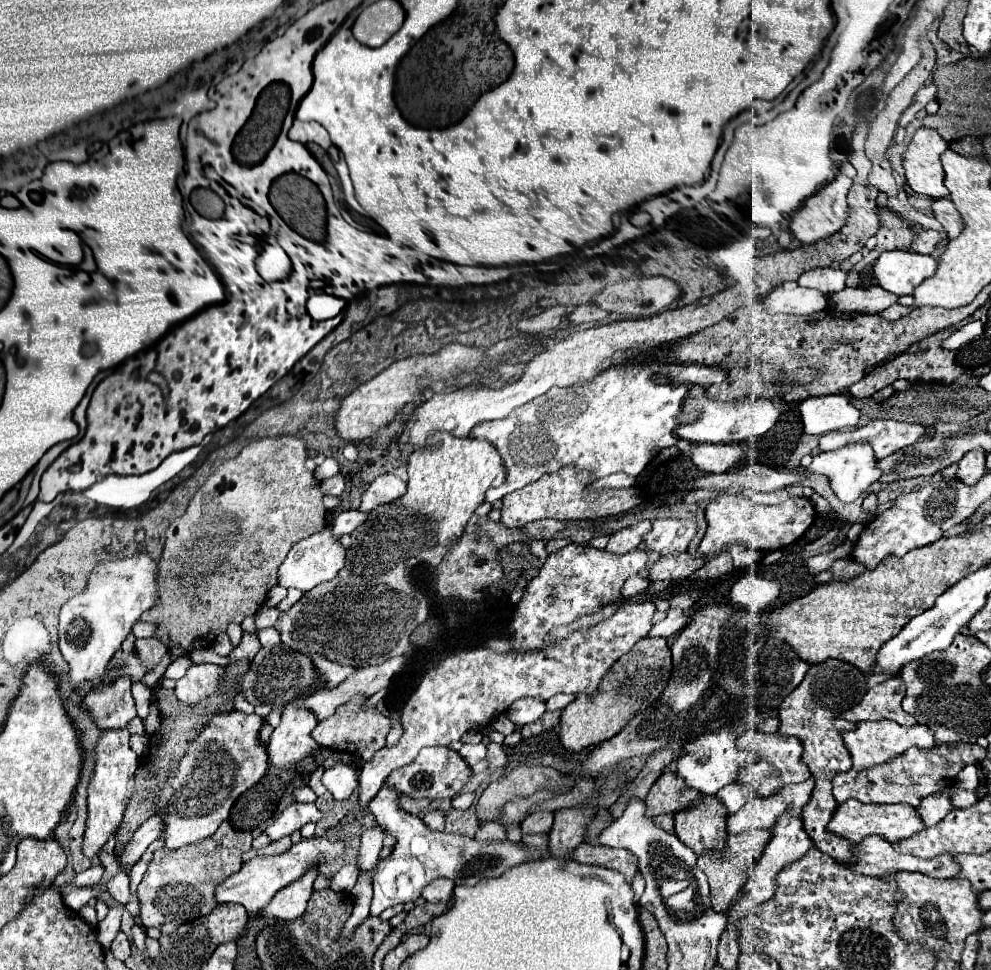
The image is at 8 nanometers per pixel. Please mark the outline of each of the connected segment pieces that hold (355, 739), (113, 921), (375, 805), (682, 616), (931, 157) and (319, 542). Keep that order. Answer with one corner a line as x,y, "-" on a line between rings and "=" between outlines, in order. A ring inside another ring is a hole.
353,696
347,704
339,706
331,718
317,724
317,728
313,730
313,738
321,746
329,746
339,752
349,752
361,760
371,760
375,756
375,752
385,746
385,736
391,730
391,720
387,716
381,716
375,708
365,712
363,702
365,702
365,698
=
109,908
109,914
105,920
97,924
97,942
103,950
109,950
113,938
117,936
121,926
121,908
=
383,784
377,796
369,802
369,810
375,816
377,824
397,838
395,850
389,858
379,862
379,868
375,872
371,916
379,916
385,908
395,904
415,902
421,890
435,878
449,878
453,880
453,884
475,886
481,878
501,876
505,870
531,860
531,850
525,844
513,844
509,840
501,844
477,842
469,836
429,830
419,816
413,816
399,808
399,792
395,788
389,788
389,784
=
681,608
669,610
669,612
667,612
667,618
661,620
661,622
657,622
657,624
651,628
649,636
651,636
651,638
655,638
655,636
671,638
673,634
681,632
681,628
685,628
685,624
687,624
689,620
691,620
689,610
681,610
=
919,128
907,150
903,152
903,168
907,186
931,198
949,196
949,190
943,184
943,166
939,156
947,150
947,142
931,128
=
325,526
321,532
297,542
289,550
287,558
279,566
279,586
283,586
283,588
297,588
301,592
309,592
311,588
319,586
321,582
333,580
337,576
337,572
345,566
345,554
347,554
347,550
341,544
341,540
333,538
331,526

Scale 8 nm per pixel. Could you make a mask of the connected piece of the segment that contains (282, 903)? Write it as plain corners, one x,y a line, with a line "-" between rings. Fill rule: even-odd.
311,868
303,878
279,890
277,896
273,896
273,900
261,910
261,916
279,918
279,920
299,918
307,908
315,878
317,878
317,868

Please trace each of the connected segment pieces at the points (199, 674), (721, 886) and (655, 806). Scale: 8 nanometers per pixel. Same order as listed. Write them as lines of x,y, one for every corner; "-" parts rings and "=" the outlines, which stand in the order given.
193,664
187,670
187,674
181,680
177,680
177,698
187,706
199,704
201,700
217,692
223,672
225,668
217,664
=
773,828
761,830
761,832
743,832
737,836
725,836
725,850
723,852
705,852
697,858
697,868
705,872
711,886
711,906
715,912
727,912
731,900
741,892
743,884
747,882
747,868
751,864
757,864
757,860
763,856
765,844
771,840
=
667,770
657,778
657,782
651,786
645,798
647,816
653,818
657,814
675,814
679,810
693,806
699,798
701,792
693,792
691,788
685,788
683,780
675,772

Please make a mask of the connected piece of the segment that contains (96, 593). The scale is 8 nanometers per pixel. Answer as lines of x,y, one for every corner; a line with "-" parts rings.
139,552
139,554
129,556
129,558
121,558
121,560
101,562
93,568
87,588
79,596
71,598
61,608
61,614
59,614
59,648
61,648
63,658
71,666
69,682
73,688
77,688
85,680
99,680
99,676
107,670
107,664
113,658
113,654
121,648
121,642
131,632
133,624
139,620
139,616
145,610
149,610
155,604
155,600
157,600
157,566
159,566
159,562
151,560
149,554
145,554
145,552

